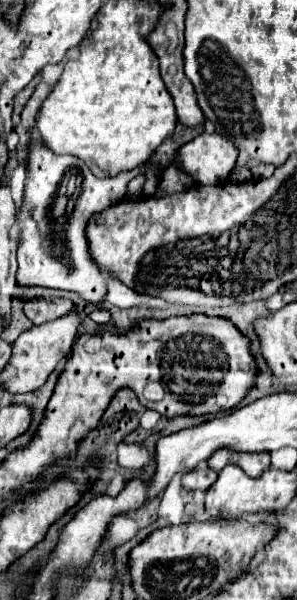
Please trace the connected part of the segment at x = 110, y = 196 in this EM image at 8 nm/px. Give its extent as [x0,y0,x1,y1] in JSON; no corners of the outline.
[18,144,130,304]

